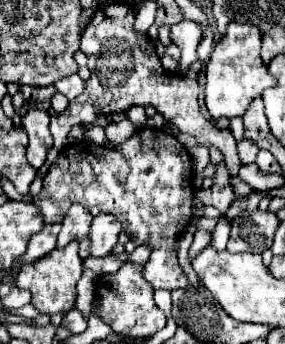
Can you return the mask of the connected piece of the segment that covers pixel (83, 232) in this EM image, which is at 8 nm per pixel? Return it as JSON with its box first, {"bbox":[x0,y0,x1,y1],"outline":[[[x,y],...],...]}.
{"bbox":[57,203,93,259],"outline":[[[73,203],[73,207],[69,207],[69,211],[63,219],[63,227],[61,227],[61,233],[59,233],[57,247],[61,247],[61,243],[69,243],[69,241],[77,239],[79,245],[81,245],[81,257],[85,259],[89,255],[87,233],[89,233],[91,219],[93,219],[93,215],[89,213],[87,207],[81,207],[79,203]]]}

